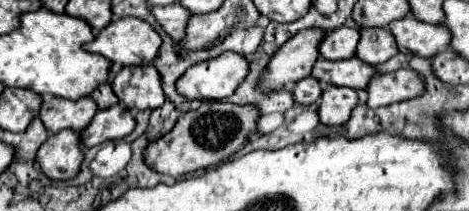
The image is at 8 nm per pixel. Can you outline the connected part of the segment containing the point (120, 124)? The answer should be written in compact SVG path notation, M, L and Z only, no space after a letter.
M115 104L107 110L99 110L91 124L81 132L83 146L93 148L107 140L119 140L135 130L135 116L123 104Z

